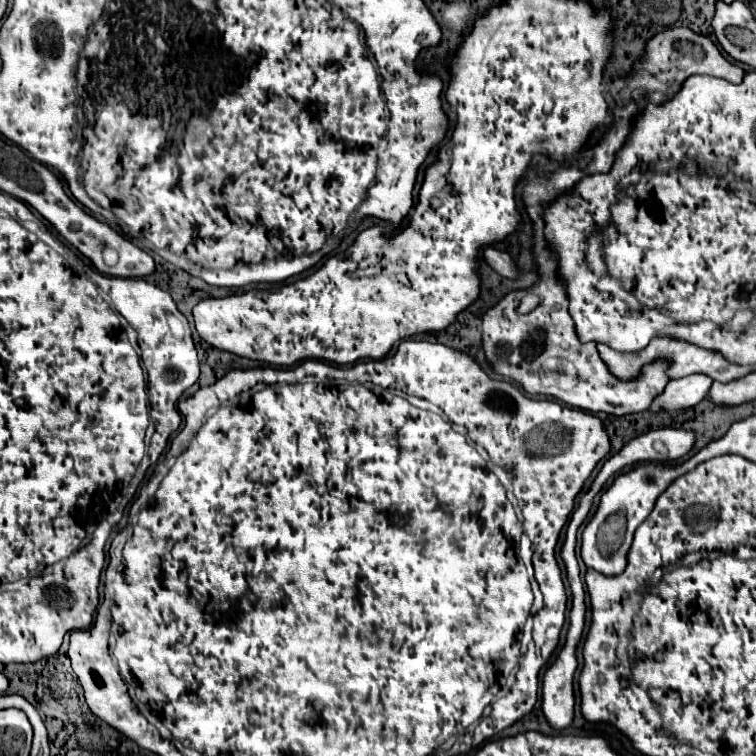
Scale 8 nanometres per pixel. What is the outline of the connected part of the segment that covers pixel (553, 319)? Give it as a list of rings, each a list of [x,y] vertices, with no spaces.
[[[545,246],[545,250],[541,252],[537,268],[541,274],[539,284],[529,290],[515,292],[517,298],[527,292],[537,294],[541,298],[541,304],[535,310],[531,310],[529,314],[519,314],[517,306],[499,302],[483,316],[483,348],[495,372],[503,378],[515,380],[531,396],[553,396],[569,406],[579,406],[587,412],[625,416],[647,410],[655,396],[659,396],[671,380],[667,374],[671,360],[657,358],[645,364],[635,378],[619,380],[601,360],[597,344],[581,342],[575,330],[575,322],[569,314],[567,284],[563,284],[563,280],[559,278],[559,258],[553,256],[549,246]]]

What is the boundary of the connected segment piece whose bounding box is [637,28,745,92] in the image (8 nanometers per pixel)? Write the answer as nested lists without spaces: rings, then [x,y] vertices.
[[[671,28],[671,30],[665,30],[665,32],[653,36],[653,40],[649,40],[649,44],[647,44],[645,60],[639,62],[637,68],[643,68],[653,78],[657,78],[663,84],[663,92],[679,92],[683,82],[695,74],[723,78],[733,84],[739,84],[745,76],[745,70],[741,66],[729,62],[707,36],[695,34],[689,28]]]

